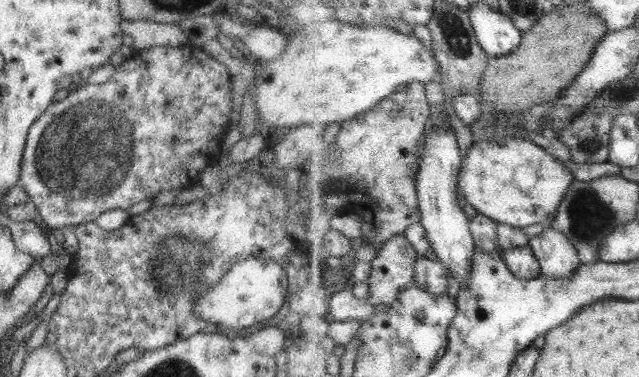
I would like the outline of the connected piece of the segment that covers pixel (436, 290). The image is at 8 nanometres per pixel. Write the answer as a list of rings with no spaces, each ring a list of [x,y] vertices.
[[[424,256],[417,258],[415,268],[415,282],[426,292],[441,295],[448,290],[447,266],[440,260],[429,260]]]

